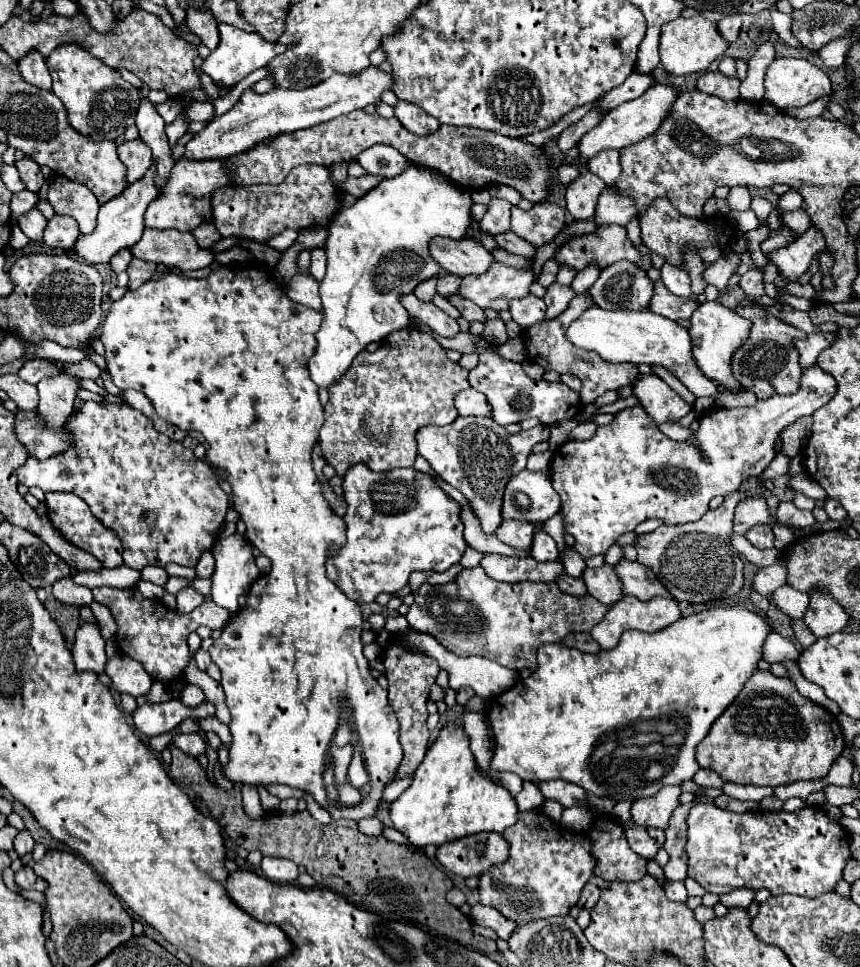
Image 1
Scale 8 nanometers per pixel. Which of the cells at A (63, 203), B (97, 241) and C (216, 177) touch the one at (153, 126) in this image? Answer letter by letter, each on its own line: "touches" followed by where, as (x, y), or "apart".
A: apart
B: touches (156, 174)
C: touches (168, 175)

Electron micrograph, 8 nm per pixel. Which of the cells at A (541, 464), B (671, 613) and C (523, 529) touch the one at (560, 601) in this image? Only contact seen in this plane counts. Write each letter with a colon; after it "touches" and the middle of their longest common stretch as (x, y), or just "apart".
A: apart
B: touches (601, 620)
C: apart

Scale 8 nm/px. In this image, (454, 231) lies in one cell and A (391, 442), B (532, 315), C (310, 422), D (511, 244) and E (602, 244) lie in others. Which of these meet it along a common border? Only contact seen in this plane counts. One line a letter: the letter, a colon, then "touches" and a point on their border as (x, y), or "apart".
A: touches (346, 370)
B: apart
C: touches (314, 353)
D: apart
E: apart

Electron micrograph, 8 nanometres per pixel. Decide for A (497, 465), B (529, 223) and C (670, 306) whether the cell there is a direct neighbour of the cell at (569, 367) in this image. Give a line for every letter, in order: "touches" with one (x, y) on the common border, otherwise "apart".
A: apart
B: apart
C: apart

